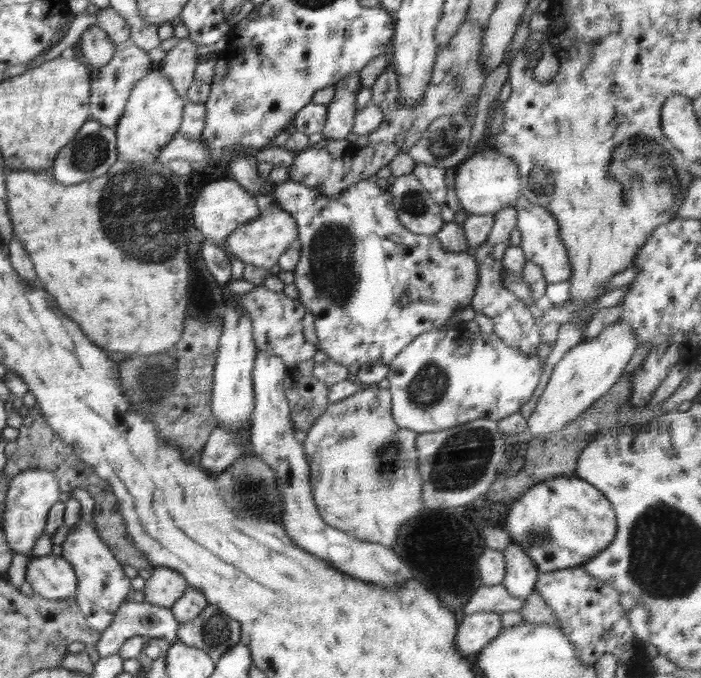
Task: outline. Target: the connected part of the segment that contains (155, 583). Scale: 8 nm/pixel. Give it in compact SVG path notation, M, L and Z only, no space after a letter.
M158 566L152 568L152 575L145 581L143 590L146 601L172 608L187 588L186 579L178 571L170 567Z

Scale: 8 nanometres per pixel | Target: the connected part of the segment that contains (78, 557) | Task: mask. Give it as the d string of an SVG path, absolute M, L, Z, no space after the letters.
M80 519L70 529L61 547L61 556L74 567L78 577L74 596L78 608L86 617L90 628L102 632L112 623L120 605L126 602L126 596L131 589L131 579L124 573L123 565L114 558L112 551L100 540L92 521Z

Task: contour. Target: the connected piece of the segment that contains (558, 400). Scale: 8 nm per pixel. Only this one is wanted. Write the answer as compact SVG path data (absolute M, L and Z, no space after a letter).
M618 319L592 340L583 340L574 346L554 366L546 388L537 400L536 408L527 418L526 436L547 435L564 429L619 381L638 346L632 325L628 325L628 321L624 319Z

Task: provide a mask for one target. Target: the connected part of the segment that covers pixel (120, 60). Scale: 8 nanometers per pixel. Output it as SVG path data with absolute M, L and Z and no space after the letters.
M134 45L117 52L112 60L98 70L90 72L90 116L100 124L109 127L116 127L122 112L125 109L125 103L132 92L132 87L140 81L148 69L152 69L155 62L150 60L146 50Z

